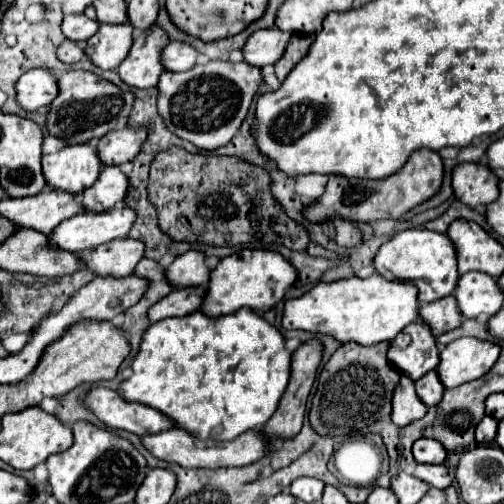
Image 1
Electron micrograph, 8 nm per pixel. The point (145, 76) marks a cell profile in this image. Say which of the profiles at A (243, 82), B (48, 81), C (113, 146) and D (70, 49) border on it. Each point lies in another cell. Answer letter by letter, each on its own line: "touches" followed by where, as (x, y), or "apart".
A: touches (158, 79)
B: apart
C: apart
D: apart

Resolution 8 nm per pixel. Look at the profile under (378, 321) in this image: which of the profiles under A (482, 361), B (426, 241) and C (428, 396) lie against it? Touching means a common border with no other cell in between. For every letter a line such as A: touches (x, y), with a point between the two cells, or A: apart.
A: apart
B: touches (401, 281)
C: apart

